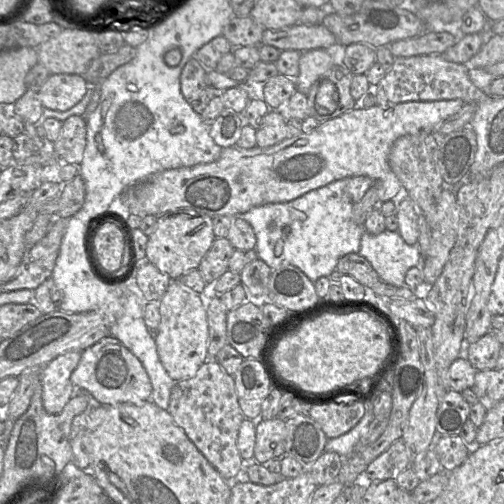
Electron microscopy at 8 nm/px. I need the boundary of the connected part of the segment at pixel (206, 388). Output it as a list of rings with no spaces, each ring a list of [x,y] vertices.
[[[207,359],[192,378],[175,381],[168,411],[188,438],[229,483],[243,476],[245,460],[237,448],[238,432],[245,419],[238,403],[234,377],[216,359]]]

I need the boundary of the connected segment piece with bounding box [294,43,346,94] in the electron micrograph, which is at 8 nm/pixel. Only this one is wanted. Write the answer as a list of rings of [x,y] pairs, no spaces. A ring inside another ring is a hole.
[[[336,43],[334,51],[327,49],[300,51],[299,73],[294,79],[297,91],[307,94],[313,83],[334,64],[334,54],[340,57],[345,47]]]

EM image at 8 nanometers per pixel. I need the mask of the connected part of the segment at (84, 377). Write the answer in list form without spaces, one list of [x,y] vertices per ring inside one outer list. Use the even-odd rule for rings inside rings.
[[[107,336],[81,352],[77,367],[71,374],[73,385],[88,390],[102,405],[119,403],[143,403],[151,400],[152,384],[141,361],[118,339]]]

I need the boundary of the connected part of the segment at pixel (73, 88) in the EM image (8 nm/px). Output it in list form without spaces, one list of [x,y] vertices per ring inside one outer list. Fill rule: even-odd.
[[[50,74],[38,90],[44,108],[65,111],[76,105],[87,91],[87,82],[79,74]]]

